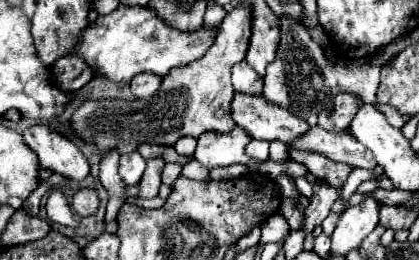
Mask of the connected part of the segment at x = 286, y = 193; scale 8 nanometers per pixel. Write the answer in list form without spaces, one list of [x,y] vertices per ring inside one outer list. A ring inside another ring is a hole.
[[[280,175],[275,182],[279,188],[281,197],[293,198],[297,207],[299,192],[296,188],[295,183],[292,180],[290,180],[290,178],[287,175]]]

